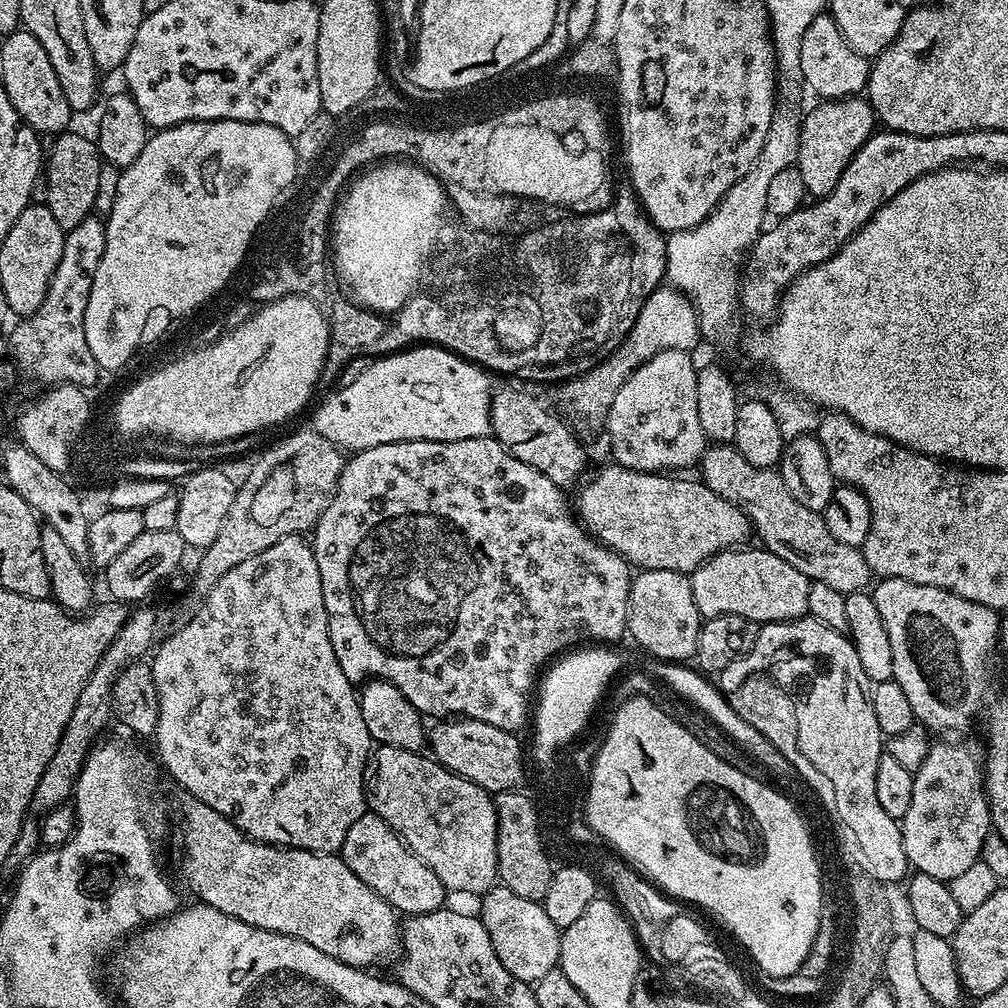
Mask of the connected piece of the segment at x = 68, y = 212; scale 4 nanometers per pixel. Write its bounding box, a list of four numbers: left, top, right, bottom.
[42,130,100,229]

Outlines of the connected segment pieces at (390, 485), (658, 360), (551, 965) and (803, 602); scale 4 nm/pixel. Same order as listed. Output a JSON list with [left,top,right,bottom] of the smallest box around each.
[[311,436,633,734],[606,348,706,474],[478,886,562,985],[691,546,812,624]]

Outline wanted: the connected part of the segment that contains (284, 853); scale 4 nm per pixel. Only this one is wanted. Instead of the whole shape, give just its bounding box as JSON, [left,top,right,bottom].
[180,795,401,970]

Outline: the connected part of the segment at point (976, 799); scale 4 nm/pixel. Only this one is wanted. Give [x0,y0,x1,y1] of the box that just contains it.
[900,738,992,881]

